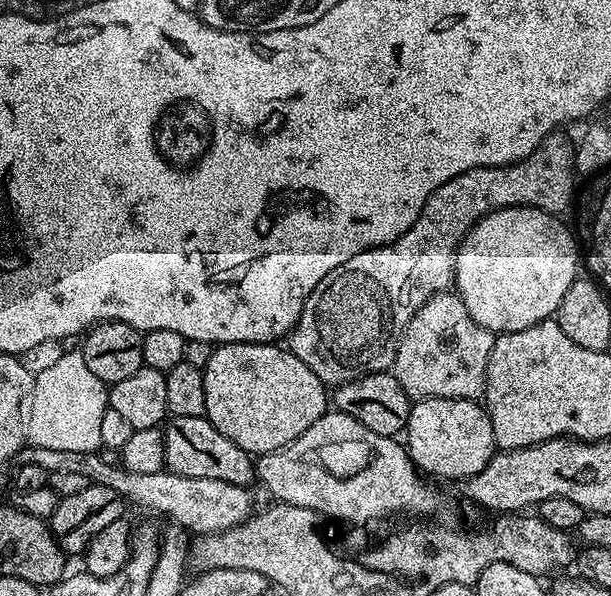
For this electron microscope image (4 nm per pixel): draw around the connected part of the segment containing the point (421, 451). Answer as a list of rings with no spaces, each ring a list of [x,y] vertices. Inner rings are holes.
[[[422,398],[409,407],[409,419],[403,431],[403,442],[414,466],[422,475],[434,474],[437,478],[458,478],[464,480],[483,472],[495,453],[493,429],[489,411],[480,401],[468,398]]]

